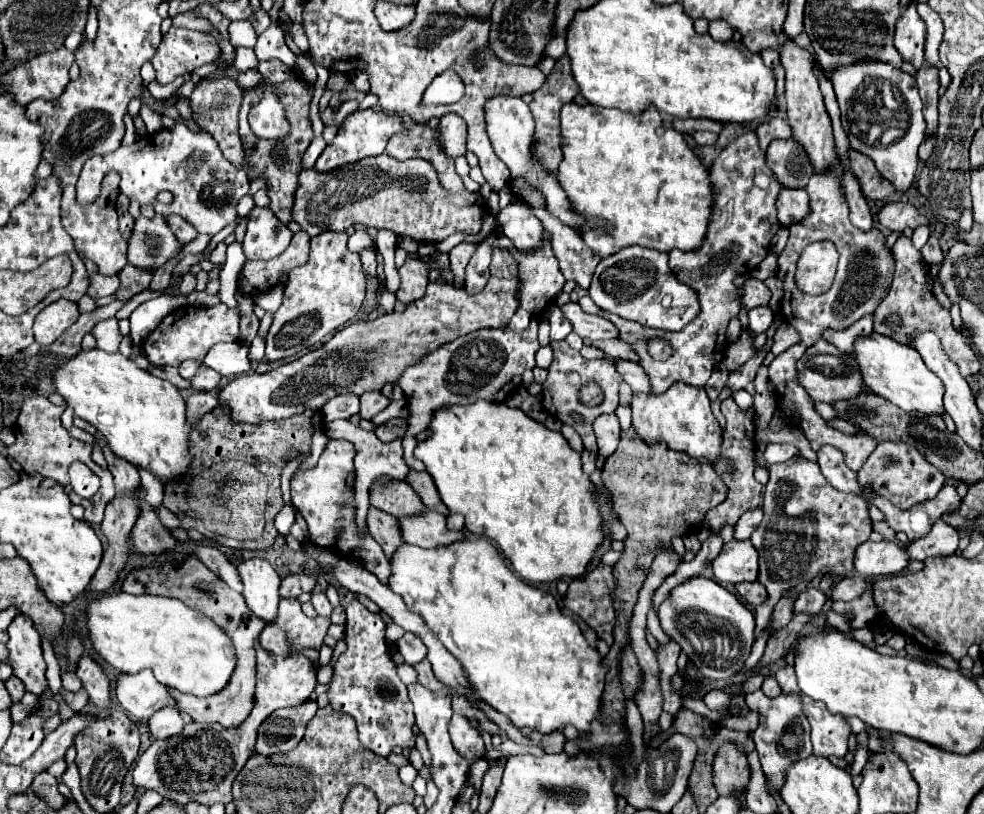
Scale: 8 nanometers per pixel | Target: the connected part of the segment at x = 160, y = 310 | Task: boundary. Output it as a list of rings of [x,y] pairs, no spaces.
[[[180,292],[160,294],[152,300],[142,302],[130,314],[130,334],[134,338],[134,344],[140,346],[146,340],[146,336],[150,334],[150,330],[154,330],[162,322],[162,318],[172,312],[172,308],[184,306],[186,302],[188,302],[188,296],[184,296]]]

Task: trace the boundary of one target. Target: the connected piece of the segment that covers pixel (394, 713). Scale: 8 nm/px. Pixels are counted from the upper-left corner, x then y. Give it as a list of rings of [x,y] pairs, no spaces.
[[[358,600],[346,606],[346,652],[338,658],[334,666],[334,678],[330,682],[328,700],[338,712],[350,714],[356,720],[362,746],[368,750],[388,756],[392,748],[412,748],[414,746],[414,712],[408,698],[404,682],[396,674],[394,662],[388,658],[384,620],[380,614],[372,614]]]

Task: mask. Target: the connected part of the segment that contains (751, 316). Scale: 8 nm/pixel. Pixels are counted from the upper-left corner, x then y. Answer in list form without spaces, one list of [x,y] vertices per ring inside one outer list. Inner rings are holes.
[[[756,306],[748,312],[748,326],[754,334],[760,334],[760,332],[766,332],[772,324],[772,310],[768,306]]]

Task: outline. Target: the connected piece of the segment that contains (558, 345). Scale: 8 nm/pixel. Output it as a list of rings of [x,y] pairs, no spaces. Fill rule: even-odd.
[[[554,342],[552,344],[554,348],[554,362],[550,364],[548,368],[548,378],[542,386],[542,404],[546,408],[546,412],[554,418],[558,418],[562,424],[568,424],[572,426],[580,436],[582,436],[582,442],[584,442],[584,448],[588,452],[592,452],[596,456],[598,452],[598,446],[596,446],[596,438],[594,438],[594,430],[592,430],[592,422],[604,414],[604,412],[614,412],[618,408],[618,388],[620,388],[620,374],[614,370],[614,364],[610,358],[602,358],[602,360],[586,360],[580,352],[572,350],[566,342]],[[586,382],[594,382],[602,388],[602,394],[604,394],[604,402],[600,406],[584,406],[582,400],[578,398],[578,390],[586,384]],[[570,412],[578,412],[584,416],[584,424],[576,424],[572,418],[570,418]]]

